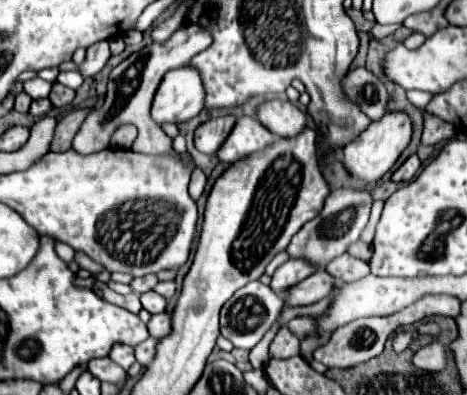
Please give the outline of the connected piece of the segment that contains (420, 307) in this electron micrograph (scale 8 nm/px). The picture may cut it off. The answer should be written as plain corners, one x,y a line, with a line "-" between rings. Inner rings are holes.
424,294
420,300
416,300
414,304
406,306
404,310
392,314
392,316
372,316
372,318
358,318
348,322
346,326
338,328
330,340
314,350
314,360
322,362
326,368
352,368
360,362
366,362
378,354
382,354
386,338
396,332
396,328
406,326
406,324
414,324
420,322
422,318
430,316
430,304
432,304
432,294

